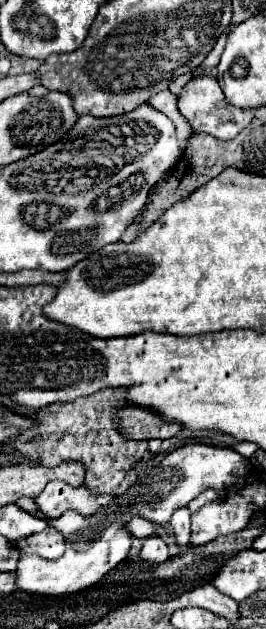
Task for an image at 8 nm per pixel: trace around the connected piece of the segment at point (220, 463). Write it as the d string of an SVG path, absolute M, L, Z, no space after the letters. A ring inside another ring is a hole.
M186 444L170 452L158 466L152 466L142 476L138 476L136 482L124 494L114 498L112 506L100 508L92 516L82 516L76 510L68 510L60 518L48 520L52 528L62 532L66 540L66 554L58 560L46 560L38 554L22 552L16 570L16 584L24 592L42 596L68 596L78 590L84 590L96 584L104 574L108 574L128 556L132 546L132 532L128 530L128 522L132 516L140 516L154 524L166 524L174 510L188 506L188 502L200 492L208 488L226 490L236 480L244 478L248 472L250 460L240 456L232 448Z

